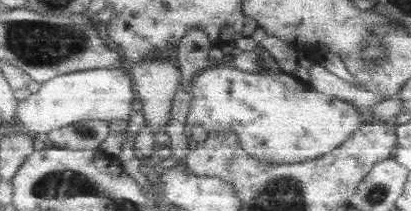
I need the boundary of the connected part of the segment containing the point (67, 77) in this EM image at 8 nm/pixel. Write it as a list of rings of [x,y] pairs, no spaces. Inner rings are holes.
[[[125,67],[89,69],[57,76],[42,84],[38,92],[21,100],[18,109],[21,127],[26,131],[34,131],[36,134],[49,134],[80,121],[129,120],[131,111],[134,110],[134,101],[140,99],[133,84],[133,76],[125,73]]]

